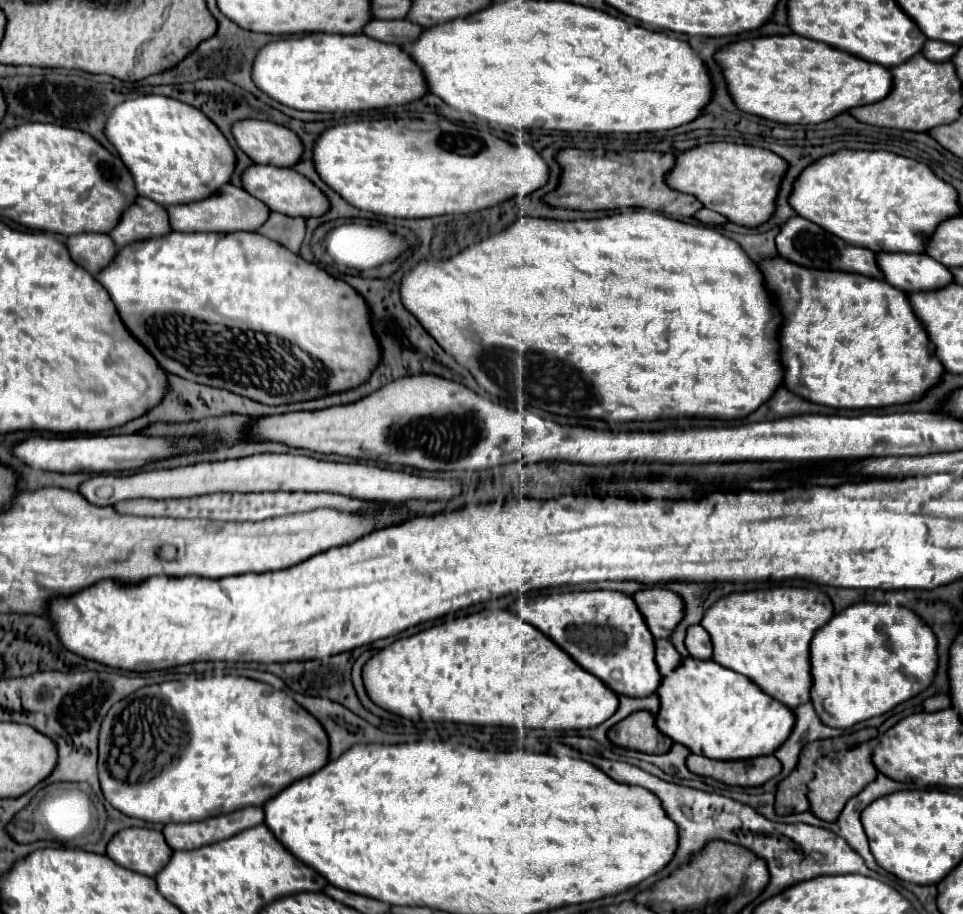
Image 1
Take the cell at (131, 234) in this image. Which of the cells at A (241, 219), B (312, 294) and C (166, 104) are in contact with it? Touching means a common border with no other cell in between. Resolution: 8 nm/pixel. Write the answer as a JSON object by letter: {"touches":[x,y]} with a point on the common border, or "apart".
{"A":{"touches":[169,219]},"B":{"touches":[145,239]},"C":{"touches":[153,200]}}

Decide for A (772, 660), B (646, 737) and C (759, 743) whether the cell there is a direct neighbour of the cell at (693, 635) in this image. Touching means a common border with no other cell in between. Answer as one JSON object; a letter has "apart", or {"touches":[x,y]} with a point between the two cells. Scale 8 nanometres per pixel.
{"A":{"touches":[710,639]},"B":"apart","C":{"touches":[699,658]}}

